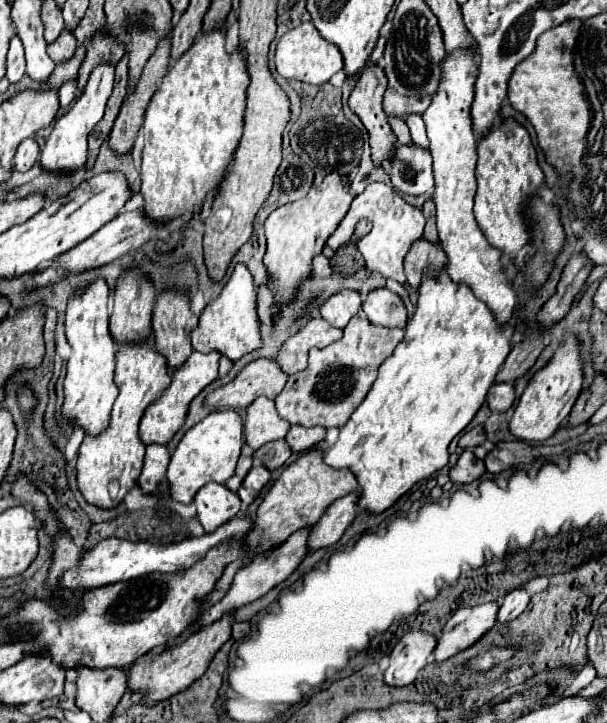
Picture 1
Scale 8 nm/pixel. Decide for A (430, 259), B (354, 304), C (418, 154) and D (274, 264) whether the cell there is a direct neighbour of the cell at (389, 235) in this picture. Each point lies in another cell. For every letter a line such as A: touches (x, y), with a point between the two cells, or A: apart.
A: touches (403, 261)
B: apart
C: touches (395, 189)
D: touches (341, 219)

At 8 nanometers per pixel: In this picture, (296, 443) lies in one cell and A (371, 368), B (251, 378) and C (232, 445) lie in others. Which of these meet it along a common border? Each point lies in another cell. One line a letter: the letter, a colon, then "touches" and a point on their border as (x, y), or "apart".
A: touches (310, 426)
B: apart
C: apart

